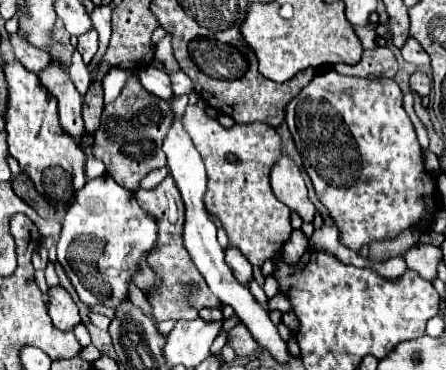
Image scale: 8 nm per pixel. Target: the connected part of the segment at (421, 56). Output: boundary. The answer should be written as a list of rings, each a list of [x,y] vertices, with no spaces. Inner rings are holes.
[[[408,37],[408,41],[404,43],[402,55],[404,55],[404,59],[406,59],[408,63],[412,63],[412,65],[416,65],[416,67],[428,67],[428,65],[430,65],[428,53],[426,53],[424,47],[422,47],[416,39],[412,39],[412,37]]]

